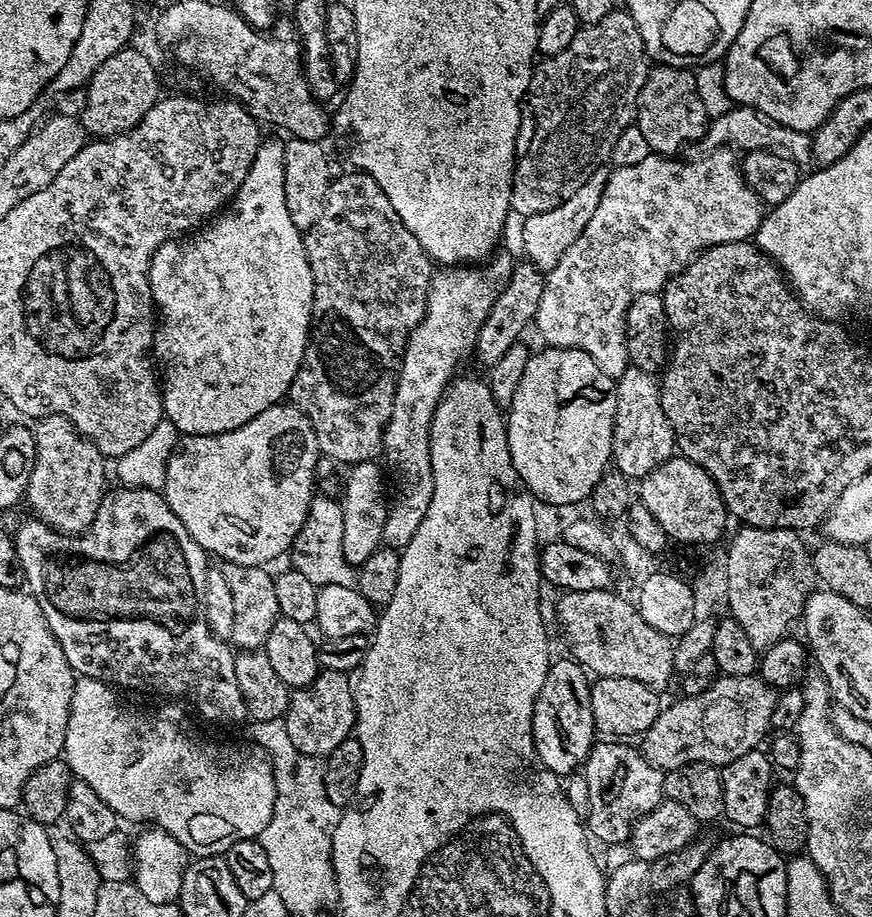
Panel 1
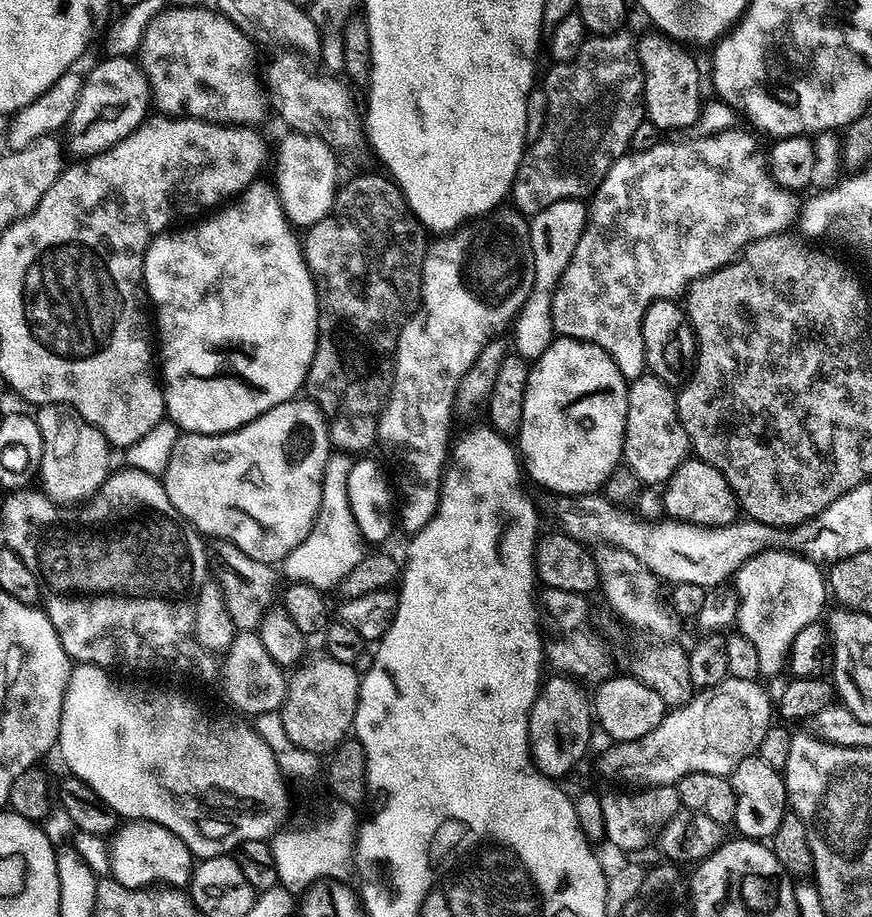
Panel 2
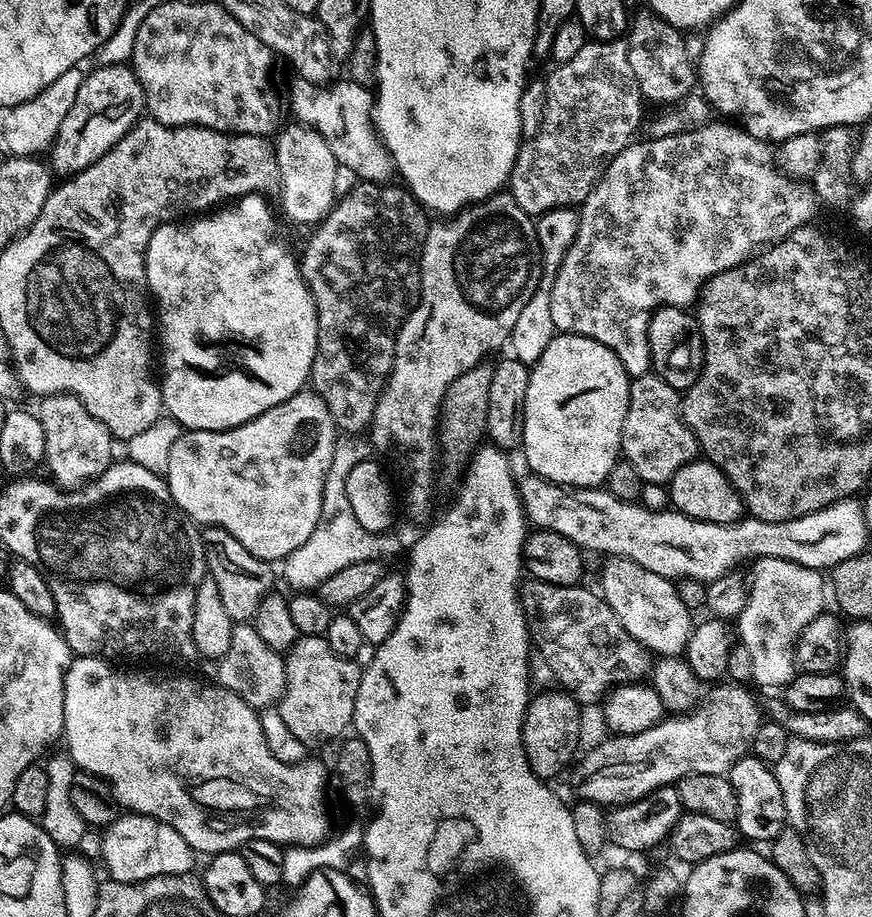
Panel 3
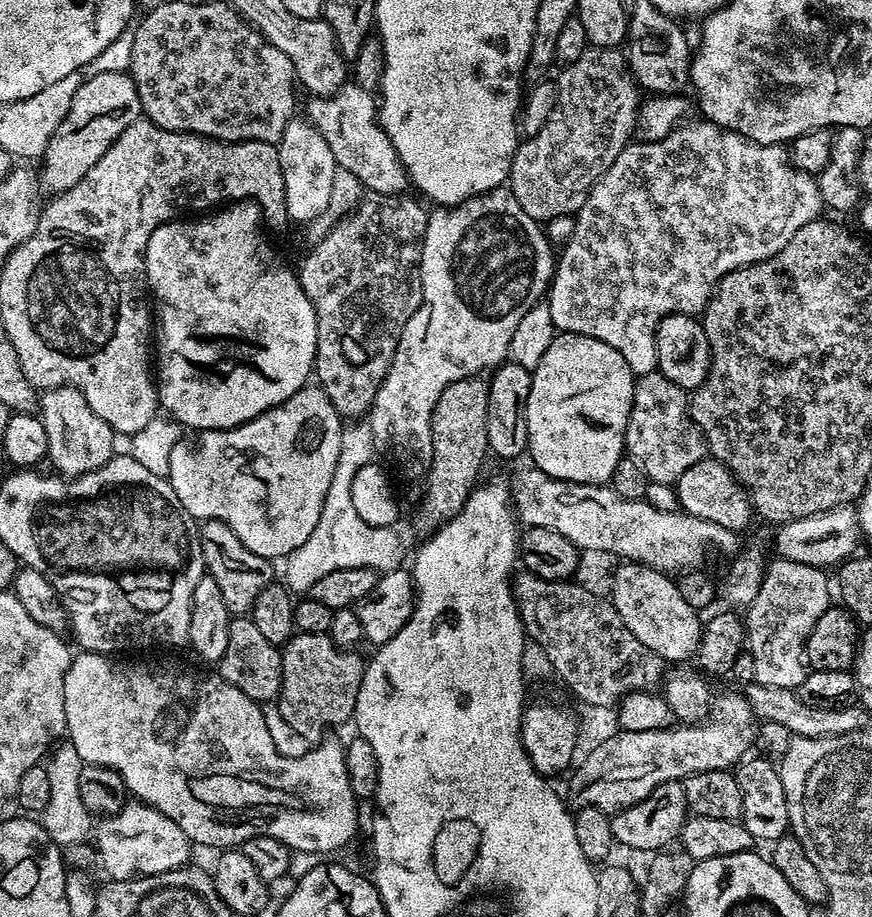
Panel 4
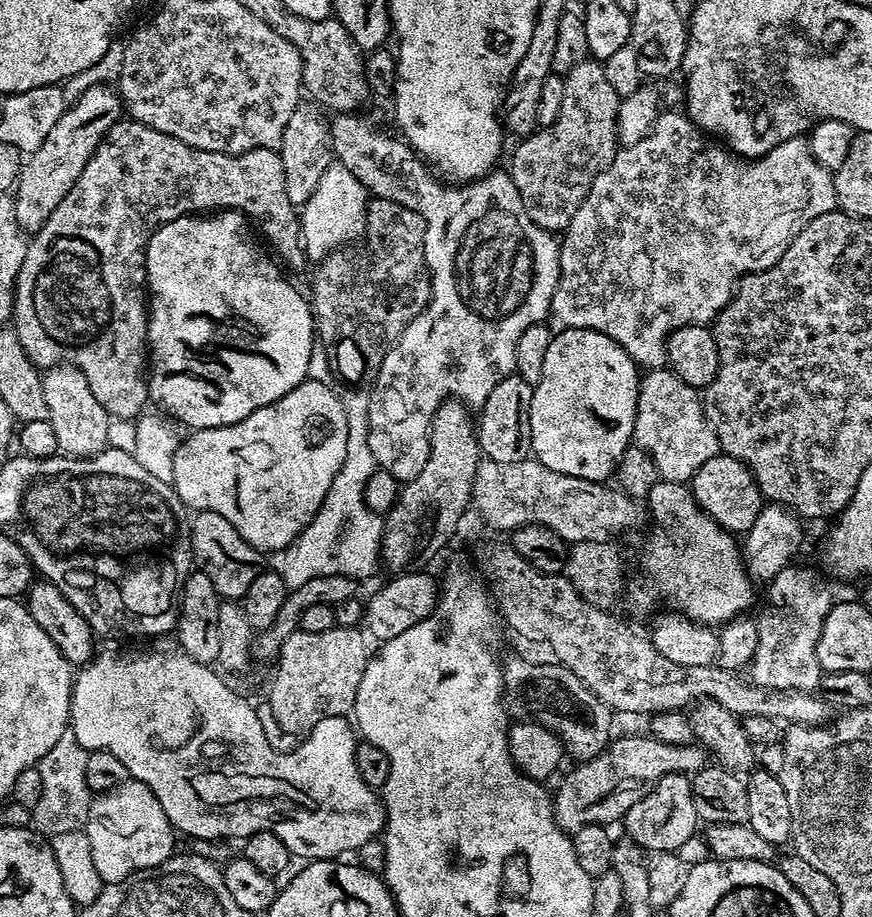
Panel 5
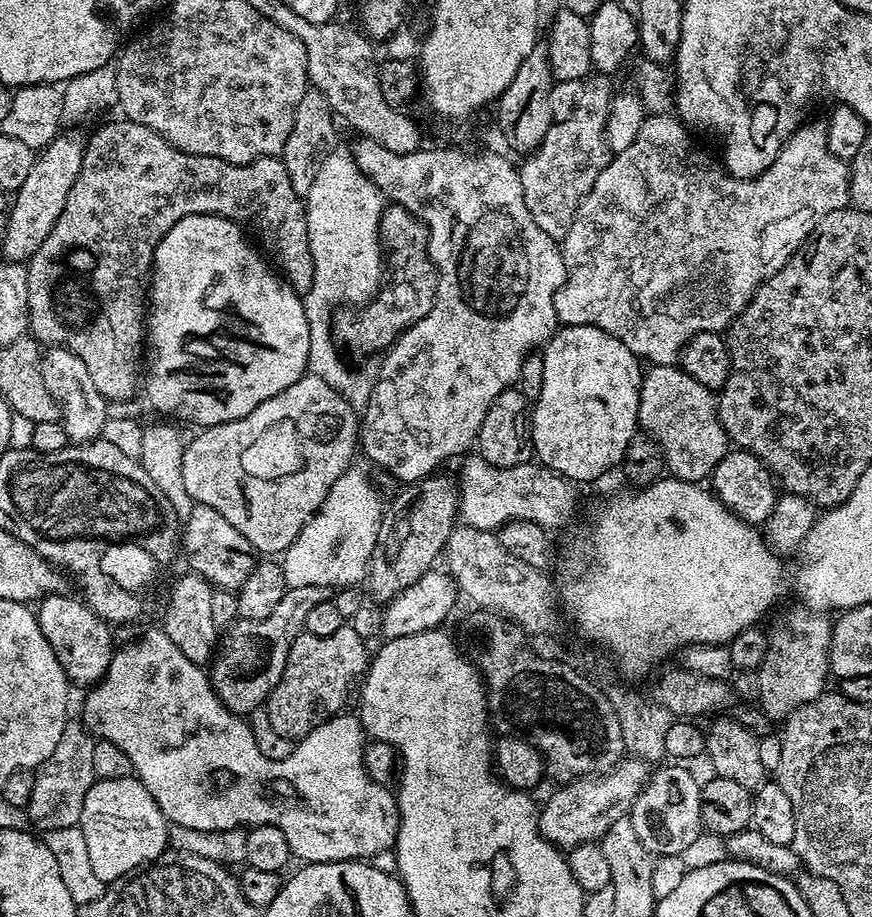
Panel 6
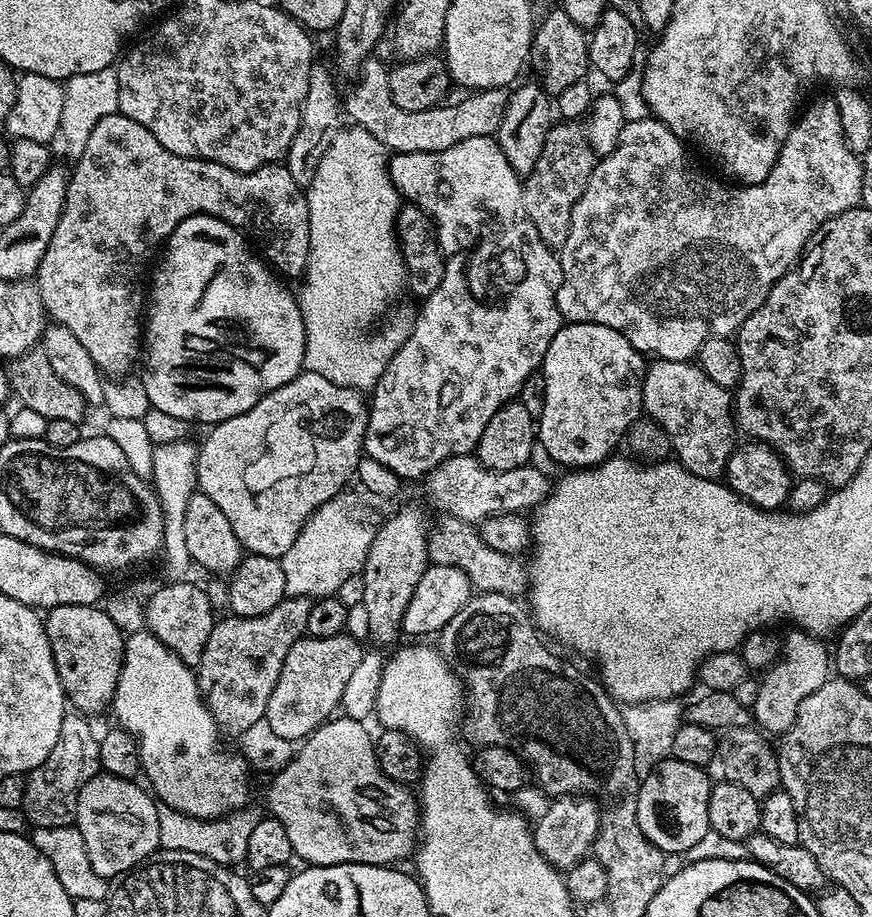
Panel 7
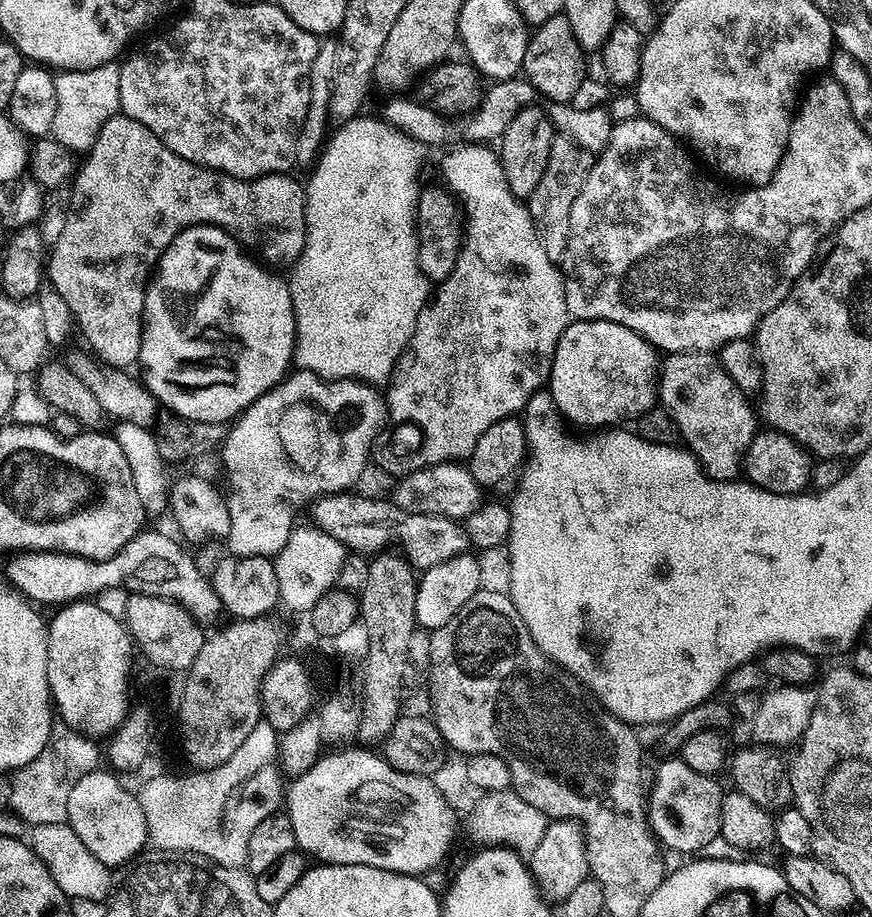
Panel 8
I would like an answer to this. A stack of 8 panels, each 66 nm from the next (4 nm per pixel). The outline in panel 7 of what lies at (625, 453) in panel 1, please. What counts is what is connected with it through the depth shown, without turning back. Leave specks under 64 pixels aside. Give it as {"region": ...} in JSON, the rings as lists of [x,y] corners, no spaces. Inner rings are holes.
{"region":[[[653,359],[647,365],[644,373],[643,411],[646,413],[647,419],[658,422],[658,426],[662,426],[662,430],[666,430],[672,443],[672,456],[683,468],[690,470],[690,474],[698,474],[698,478],[707,480],[720,480],[727,473],[728,459],[738,446],[734,396],[729,389],[718,386],[718,382],[714,382],[714,378],[707,376],[701,370],[699,363],[686,360]]]}

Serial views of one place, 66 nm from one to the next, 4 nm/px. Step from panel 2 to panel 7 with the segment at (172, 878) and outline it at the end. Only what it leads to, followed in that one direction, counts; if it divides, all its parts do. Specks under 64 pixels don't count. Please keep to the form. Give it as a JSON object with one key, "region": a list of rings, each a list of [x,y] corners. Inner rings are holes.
{"region":[[[102,772],[86,782],[78,792],[74,827],[82,834],[83,845],[86,846],[91,869],[104,879],[112,880],[129,873],[159,849],[159,807],[151,793],[138,785],[139,783],[133,780],[118,778],[116,775]]]}

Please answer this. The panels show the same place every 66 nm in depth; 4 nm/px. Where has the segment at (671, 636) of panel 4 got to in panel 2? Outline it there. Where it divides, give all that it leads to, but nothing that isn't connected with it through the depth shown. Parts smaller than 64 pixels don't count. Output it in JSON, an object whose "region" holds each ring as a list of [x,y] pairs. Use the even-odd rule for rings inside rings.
{"region":[[[597,543],[592,553],[599,572],[598,588],[601,593],[604,591],[609,606],[628,623],[642,627],[639,629],[660,638],[671,637],[672,620],[668,617],[669,609],[667,607],[664,609],[656,598],[659,579],[638,558],[634,557],[634,554],[630,554],[628,550],[622,550],[621,547]]]}

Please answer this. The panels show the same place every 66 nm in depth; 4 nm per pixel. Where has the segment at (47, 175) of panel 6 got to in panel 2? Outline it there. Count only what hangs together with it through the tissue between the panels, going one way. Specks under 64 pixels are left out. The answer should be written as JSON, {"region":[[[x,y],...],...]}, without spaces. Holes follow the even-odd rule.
{"region":[[[108,56],[92,68],[92,73],[83,77],[77,106],[66,125],[68,140],[66,148],[73,157],[92,156],[95,152],[114,146],[129,136],[149,115],[153,103],[152,91],[146,74],[132,56]]]}

